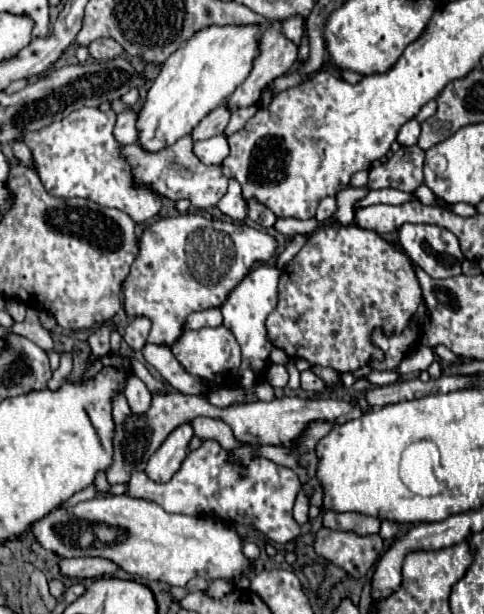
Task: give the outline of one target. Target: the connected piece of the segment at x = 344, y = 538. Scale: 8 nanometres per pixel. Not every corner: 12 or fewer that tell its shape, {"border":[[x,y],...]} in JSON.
{"border":[[322,528],[314,548],[354,578],[382,552],[378,534]]}

